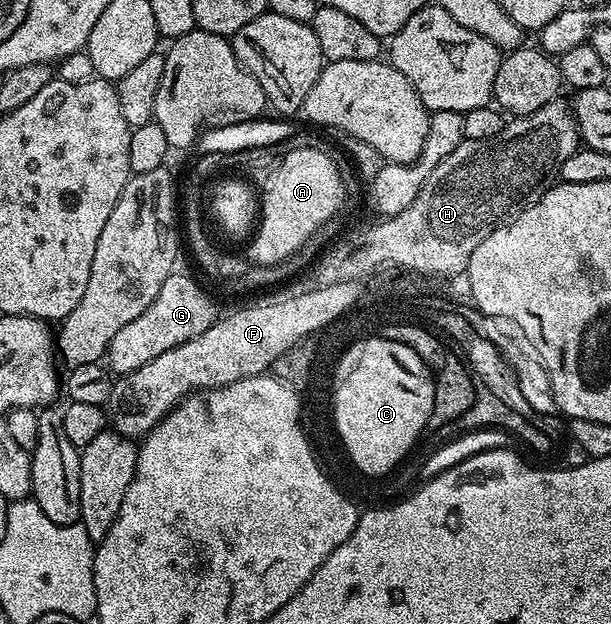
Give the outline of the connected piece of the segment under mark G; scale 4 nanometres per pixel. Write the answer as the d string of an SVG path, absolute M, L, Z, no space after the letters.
M173 274L162 282L162 290L158 290L158 298L134 318L118 334L114 334L114 342L110 342L106 353L106 364L117 377L138 370L138 366L146 366L146 362L154 362L158 354L166 354L166 350L174 350L174 346L182 346L182 342L190 342L190 338L198 338L218 318L216 304L188 276Z

